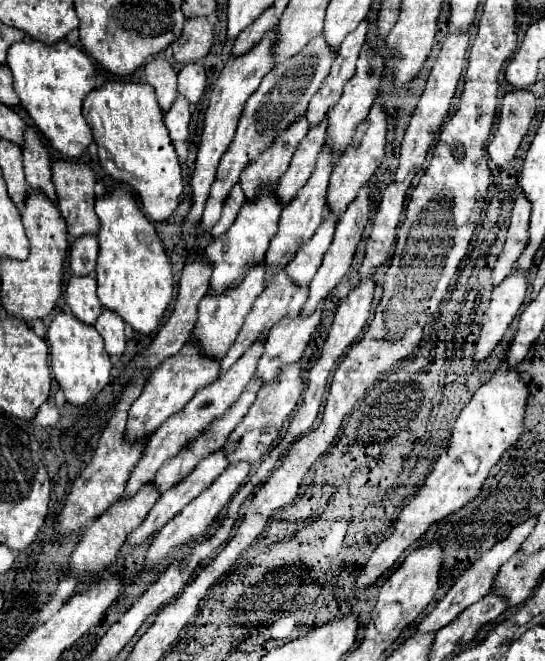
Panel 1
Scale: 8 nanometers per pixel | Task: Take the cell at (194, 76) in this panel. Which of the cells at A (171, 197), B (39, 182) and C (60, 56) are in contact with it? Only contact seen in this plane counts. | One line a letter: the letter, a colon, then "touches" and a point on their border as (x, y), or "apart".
A: apart
B: apart
C: apart

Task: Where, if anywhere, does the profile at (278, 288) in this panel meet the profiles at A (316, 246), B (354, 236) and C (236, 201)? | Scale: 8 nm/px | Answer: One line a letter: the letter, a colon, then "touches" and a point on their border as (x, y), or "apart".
A: touches (292, 281)
B: touches (304, 301)
C: apart

